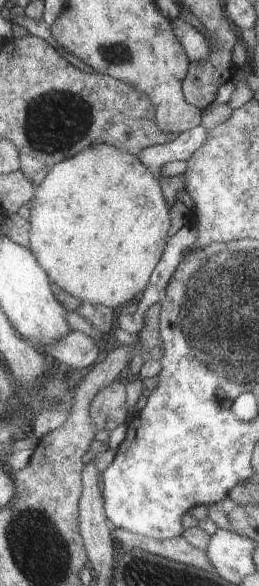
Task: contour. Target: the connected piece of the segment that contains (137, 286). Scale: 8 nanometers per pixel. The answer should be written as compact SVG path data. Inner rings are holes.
M111 144L86 147L79 151L77 155L60 161L50 169L45 179L36 187L36 194L31 203L29 249L35 254L39 265L47 272L51 283L55 282L63 291L67 291L67 293L78 297L82 302L89 302L93 305L104 305L111 309L118 307L121 303L131 301L135 295L139 295L141 291L146 289L149 277L151 277L155 265L159 263L163 249L165 249L165 245L167 245L170 239L169 227L171 227L171 224L169 220L170 207L163 196L159 176L155 175L140 160L139 156L133 155L128 151L123 151Z

